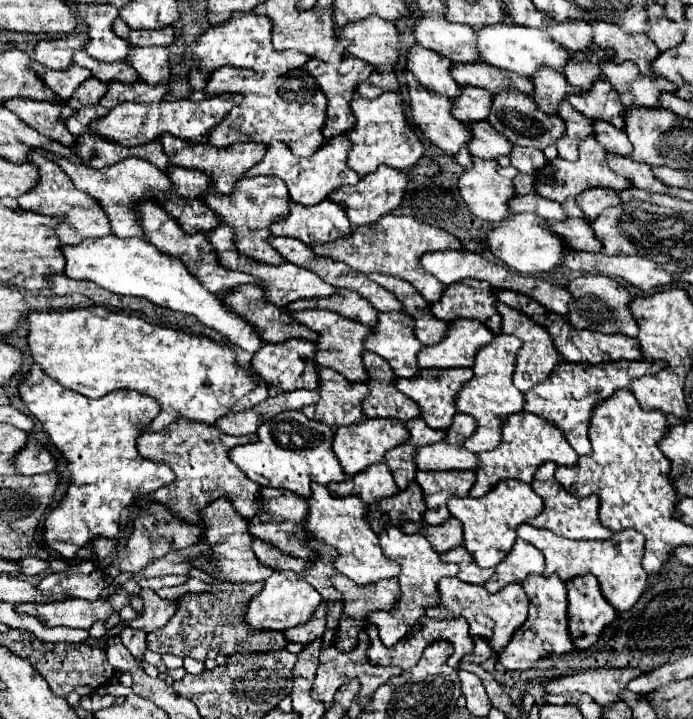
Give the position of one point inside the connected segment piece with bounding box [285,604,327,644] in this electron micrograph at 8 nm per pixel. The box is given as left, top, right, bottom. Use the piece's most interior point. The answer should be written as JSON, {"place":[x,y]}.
{"place":[314,627]}

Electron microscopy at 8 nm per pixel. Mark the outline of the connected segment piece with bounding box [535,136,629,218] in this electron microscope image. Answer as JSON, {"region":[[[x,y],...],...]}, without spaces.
{"region":[[[587,136],[585,140],[581,140],[581,148],[579,148],[579,160],[575,162],[567,162],[563,160],[561,156],[549,160],[541,170],[539,174],[535,176],[535,192],[543,198],[549,198],[549,200],[555,200],[559,202],[563,208],[565,208],[565,214],[569,218],[583,218],[583,212],[579,210],[579,206],[575,204],[575,196],[581,194],[581,190],[585,188],[595,188],[595,186],[601,186],[601,188],[613,188],[613,190],[623,190],[623,188],[629,188],[629,182],[623,178],[623,176],[617,176],[615,172],[609,170],[607,162],[605,162],[605,148],[601,148],[601,144],[593,138],[593,136]]]}

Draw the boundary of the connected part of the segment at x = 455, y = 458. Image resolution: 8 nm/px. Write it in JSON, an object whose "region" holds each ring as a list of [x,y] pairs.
{"region":[[[457,412],[445,440],[417,450],[419,470],[475,470],[477,456],[463,446],[463,440],[475,430],[475,420],[469,414]]]}

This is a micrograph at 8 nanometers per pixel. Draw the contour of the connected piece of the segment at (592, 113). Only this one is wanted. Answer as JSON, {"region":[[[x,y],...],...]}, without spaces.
{"region":[[[597,78],[589,92],[569,96],[569,104],[573,104],[573,108],[577,108],[587,118],[607,120],[615,128],[623,128],[625,106],[619,102],[617,90],[605,78]]]}

